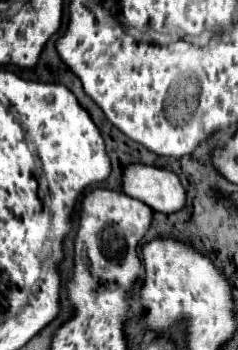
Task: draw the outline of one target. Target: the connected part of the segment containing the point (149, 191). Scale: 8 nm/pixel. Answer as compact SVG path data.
M142 163L124 167L122 191L160 213L180 211L186 201L180 179L172 171Z

